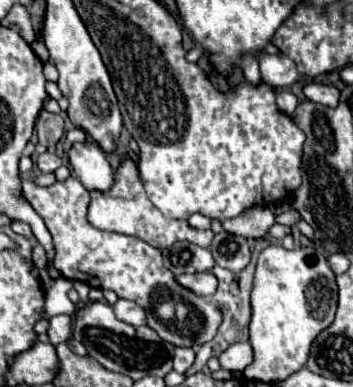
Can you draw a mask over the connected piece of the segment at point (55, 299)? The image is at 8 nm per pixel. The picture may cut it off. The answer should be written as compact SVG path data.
M57 278L53 282L53 286L47 290L45 294L45 310L43 310L43 318L53 318L57 314L75 314L75 304L69 300L69 290L73 288L73 282L69 278Z

